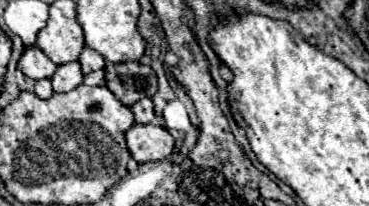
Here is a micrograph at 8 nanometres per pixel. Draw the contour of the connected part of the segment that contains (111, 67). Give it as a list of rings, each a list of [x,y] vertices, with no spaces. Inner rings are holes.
[[[106,63],[106,87],[124,105],[134,105],[142,97],[156,93],[156,73],[140,63]]]

